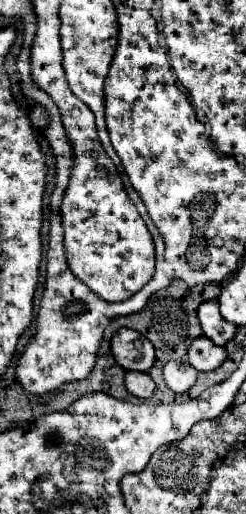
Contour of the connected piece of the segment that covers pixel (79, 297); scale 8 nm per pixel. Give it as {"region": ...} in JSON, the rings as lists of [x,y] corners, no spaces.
{"region":[[[50,127],[46,129],[46,139],[56,155],[56,189],[50,197],[50,249],[48,249],[48,271],[46,271],[46,289],[42,295],[42,305],[38,313],[38,331],[30,339],[26,351],[22,353],[16,375],[20,385],[30,393],[46,393],[54,391],[64,383],[86,379],[96,363],[96,353],[102,343],[104,329],[114,317],[120,315],[132,315],[144,309],[150,295],[168,287],[174,279],[174,273],[158,271],[154,273],[152,281],[144,285],[134,297],[126,299],[124,303],[108,303],[100,297],[96,297],[82,281],[78,281],[72,271],[68,269],[66,255],[64,255],[64,229],[60,221],[60,205],[64,197],[64,189],[68,187],[68,179],[72,173],[72,161],[64,161],[64,143],[58,143],[58,133],[50,133]]]}

